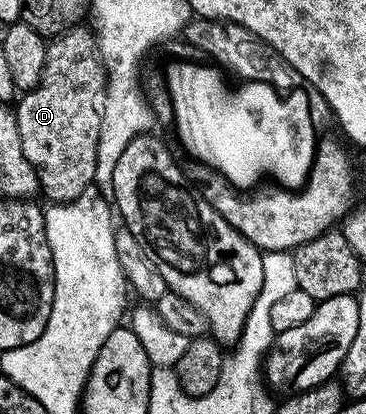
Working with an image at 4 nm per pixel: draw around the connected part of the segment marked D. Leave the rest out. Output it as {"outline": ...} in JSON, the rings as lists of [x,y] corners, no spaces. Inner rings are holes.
{"outline":[[[85,24],[75,25],[65,35],[53,38],[46,47],[42,82],[35,89],[23,92],[21,97],[16,105],[20,143],[24,147],[24,159],[28,159],[36,171],[41,192],[46,192],[45,200],[50,203],[75,201],[94,184],[96,147],[100,139],[102,104],[106,98],[106,69],[98,55],[98,39],[93,28]]]}

